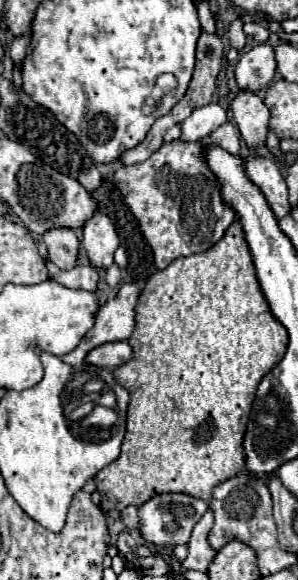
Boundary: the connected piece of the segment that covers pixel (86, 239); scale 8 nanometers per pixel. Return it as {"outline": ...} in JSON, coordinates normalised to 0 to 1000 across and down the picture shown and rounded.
{"outline":[[[326,362],[279,390],[279,428],[326,462],[366,462],[379,455],[379,434],[399,424],[399,407],[359,369]]]}

